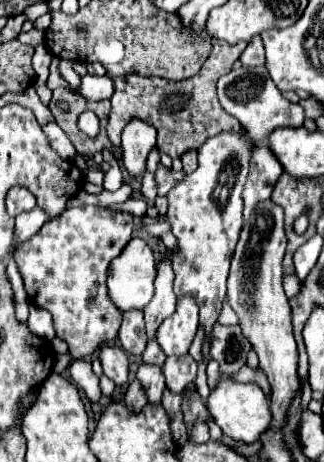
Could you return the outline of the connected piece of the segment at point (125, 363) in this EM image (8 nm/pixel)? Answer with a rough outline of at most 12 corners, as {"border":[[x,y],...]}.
{"border":[[117,346],[99,352],[103,372],[117,386],[129,378],[129,358]]}

